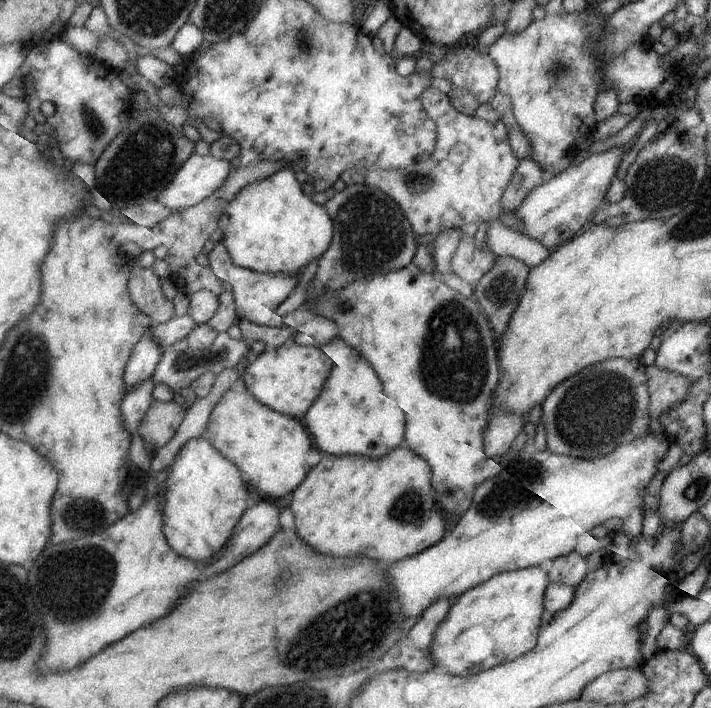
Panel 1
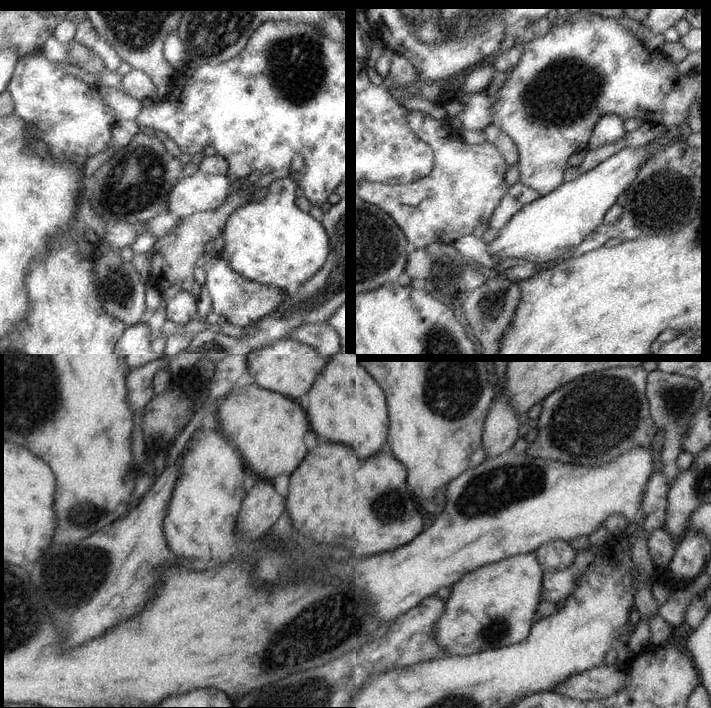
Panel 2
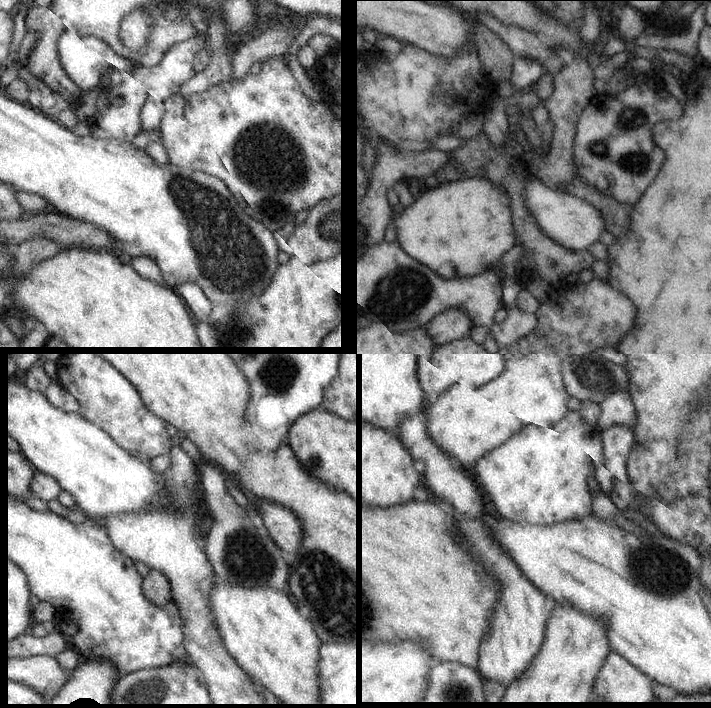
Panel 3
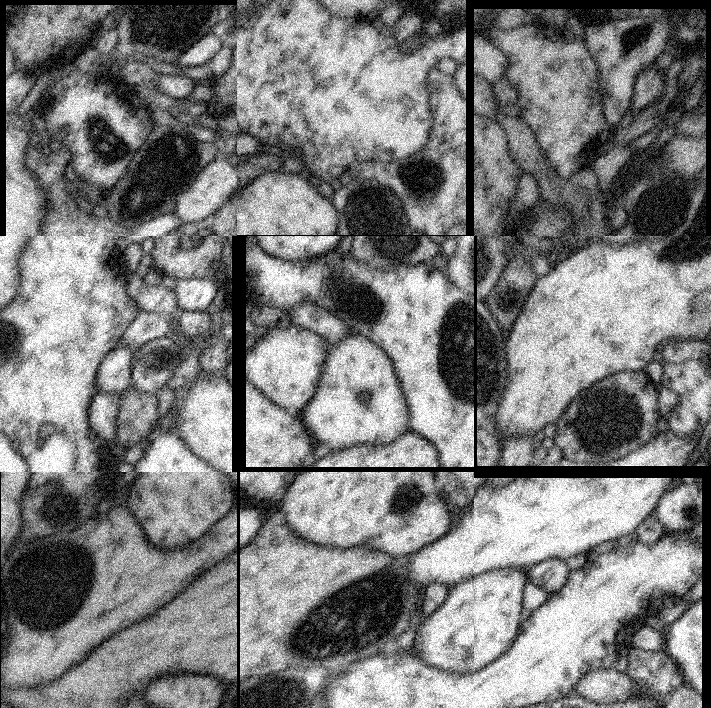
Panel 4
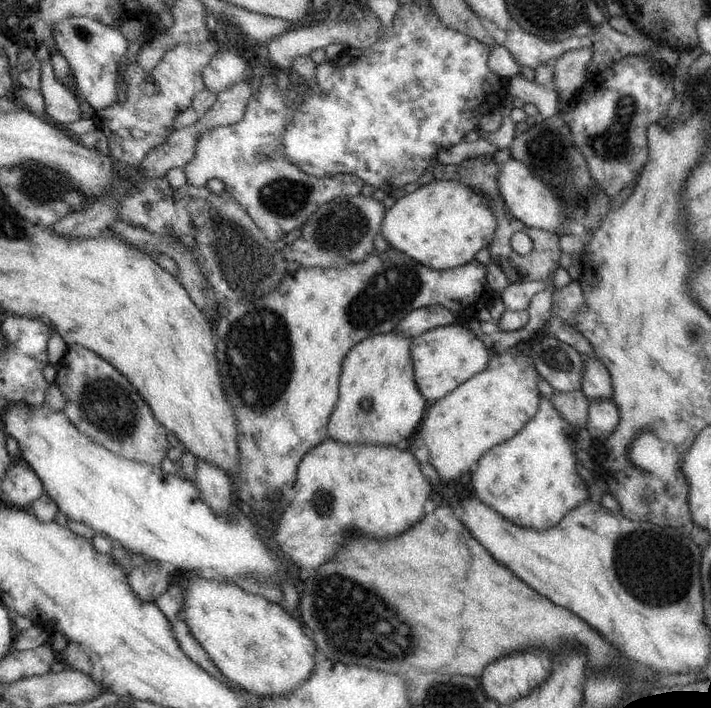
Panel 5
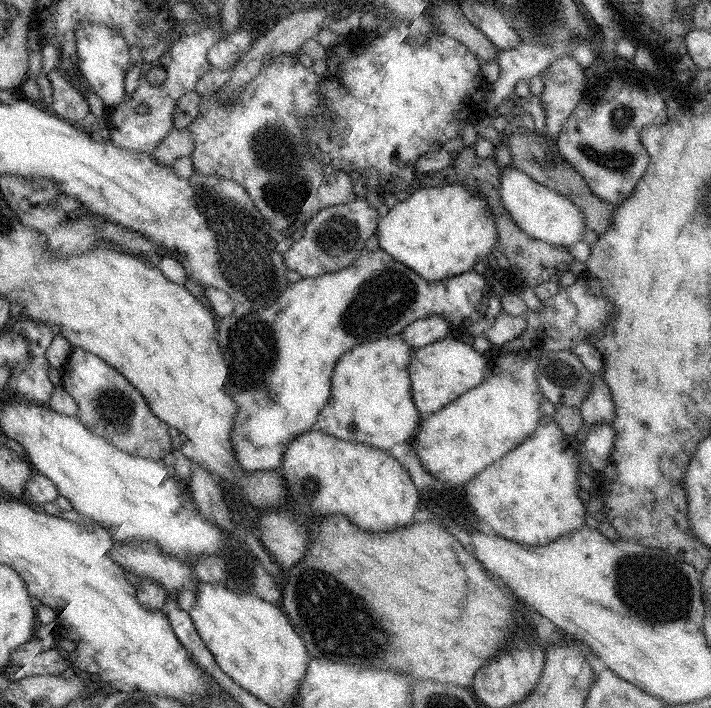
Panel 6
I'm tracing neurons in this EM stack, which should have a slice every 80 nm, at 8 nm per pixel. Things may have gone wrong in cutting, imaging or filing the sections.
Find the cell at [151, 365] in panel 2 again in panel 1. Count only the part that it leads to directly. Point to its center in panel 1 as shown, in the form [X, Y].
[136, 403]

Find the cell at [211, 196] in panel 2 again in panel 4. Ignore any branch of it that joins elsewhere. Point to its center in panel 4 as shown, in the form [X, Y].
[217, 181]

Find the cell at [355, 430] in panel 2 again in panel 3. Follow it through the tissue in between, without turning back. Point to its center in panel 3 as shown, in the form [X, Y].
[376, 384]

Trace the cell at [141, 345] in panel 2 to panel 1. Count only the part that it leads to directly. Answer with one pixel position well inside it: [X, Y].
[143, 362]

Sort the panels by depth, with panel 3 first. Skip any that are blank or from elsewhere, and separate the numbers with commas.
3, 6, 5, 4, 1, 2

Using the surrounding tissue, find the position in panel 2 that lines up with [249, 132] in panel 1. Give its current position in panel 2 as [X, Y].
[241, 149]

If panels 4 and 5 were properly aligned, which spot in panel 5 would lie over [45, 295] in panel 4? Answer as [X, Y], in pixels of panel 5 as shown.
[652, 298]

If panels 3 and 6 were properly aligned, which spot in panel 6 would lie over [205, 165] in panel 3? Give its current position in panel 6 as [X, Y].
[231, 171]

